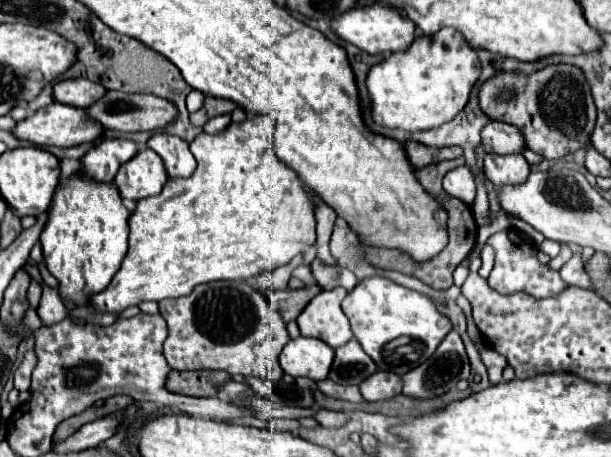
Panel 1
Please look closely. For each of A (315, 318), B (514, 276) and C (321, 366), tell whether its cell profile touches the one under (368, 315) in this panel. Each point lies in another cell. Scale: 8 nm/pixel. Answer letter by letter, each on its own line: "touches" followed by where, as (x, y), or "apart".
A: touches (347, 316)
B: apart
C: apart

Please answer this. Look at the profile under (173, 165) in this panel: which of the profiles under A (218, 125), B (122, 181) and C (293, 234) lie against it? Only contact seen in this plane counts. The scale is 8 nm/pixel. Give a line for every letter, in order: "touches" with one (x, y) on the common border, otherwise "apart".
A: apart
B: touches (161, 160)
C: touches (194, 168)

